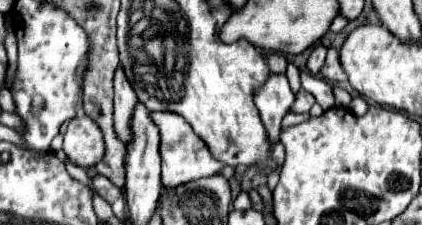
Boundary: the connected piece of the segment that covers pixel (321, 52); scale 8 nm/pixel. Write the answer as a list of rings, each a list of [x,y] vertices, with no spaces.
[[[321,44],[313,48],[313,52],[311,52],[309,60],[307,60],[307,70],[309,70],[313,76],[319,74],[319,70],[321,70],[321,66],[323,66],[323,62],[325,62],[325,52],[327,52],[327,48],[321,46]]]

